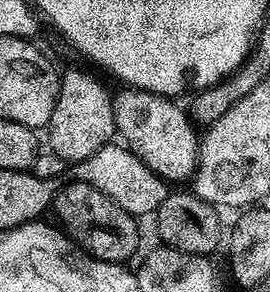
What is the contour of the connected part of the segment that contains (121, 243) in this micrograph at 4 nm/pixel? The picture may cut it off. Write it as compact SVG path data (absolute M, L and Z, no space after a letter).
M63 183L54 199L52 212L58 215L57 223L62 231L82 251L89 252L97 260L126 262L129 261L129 256L139 255L136 217L90 185Z

